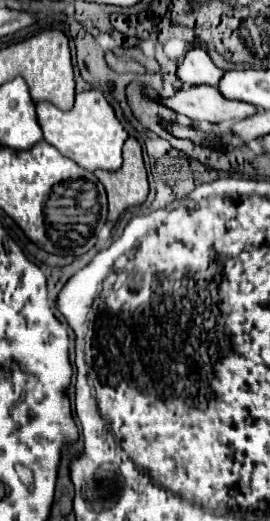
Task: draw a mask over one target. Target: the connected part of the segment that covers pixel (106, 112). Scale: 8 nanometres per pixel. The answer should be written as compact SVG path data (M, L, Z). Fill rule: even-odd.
M98 89L82 91L76 95L76 103L70 111L60 111L52 103L36 103L38 123L44 133L44 141L54 145L64 157L76 161L80 167L108 169L116 171L122 165L122 145L126 141L126 131L114 115L114 109Z

